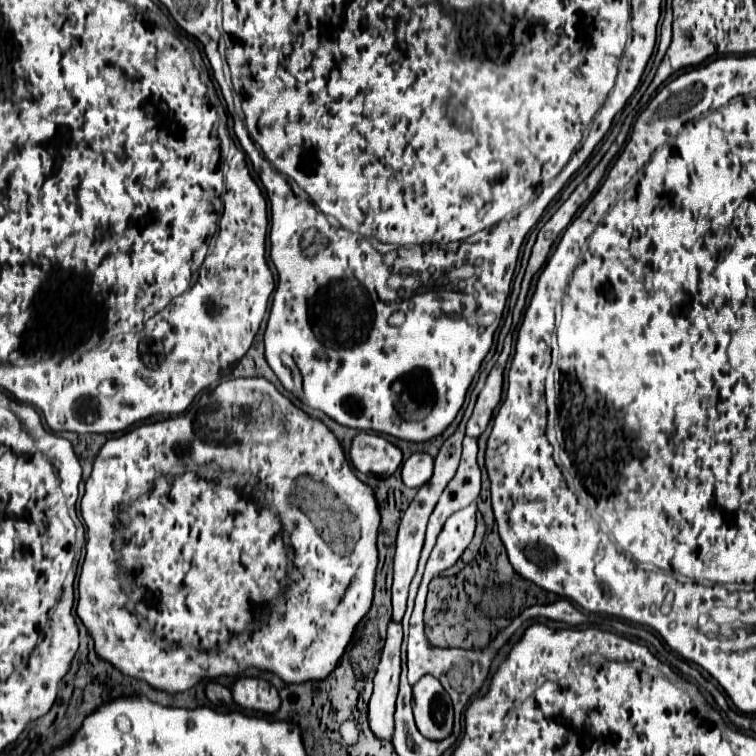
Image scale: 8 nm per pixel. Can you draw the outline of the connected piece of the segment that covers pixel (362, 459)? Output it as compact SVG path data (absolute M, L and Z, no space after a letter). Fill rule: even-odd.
M359 432L351 440L349 458L357 472L361 472L361 474L371 472L375 476L387 478L399 468L403 454L397 446L393 446L383 436Z

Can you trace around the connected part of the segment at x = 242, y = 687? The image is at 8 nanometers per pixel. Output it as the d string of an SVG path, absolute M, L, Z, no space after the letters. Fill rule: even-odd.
M249 676L237 678L231 684L231 694L239 706L255 712L271 714L279 710L281 704L275 686L263 678L249 678Z

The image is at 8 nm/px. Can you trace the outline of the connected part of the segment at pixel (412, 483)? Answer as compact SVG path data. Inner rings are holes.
M411 454L401 466L403 484L409 488L421 488L433 474L433 458L429 454Z

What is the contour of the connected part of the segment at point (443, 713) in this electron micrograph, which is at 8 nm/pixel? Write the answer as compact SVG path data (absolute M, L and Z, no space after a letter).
M421 676L413 684L413 714L419 732L429 740L443 740L453 728L451 698L433 676Z

